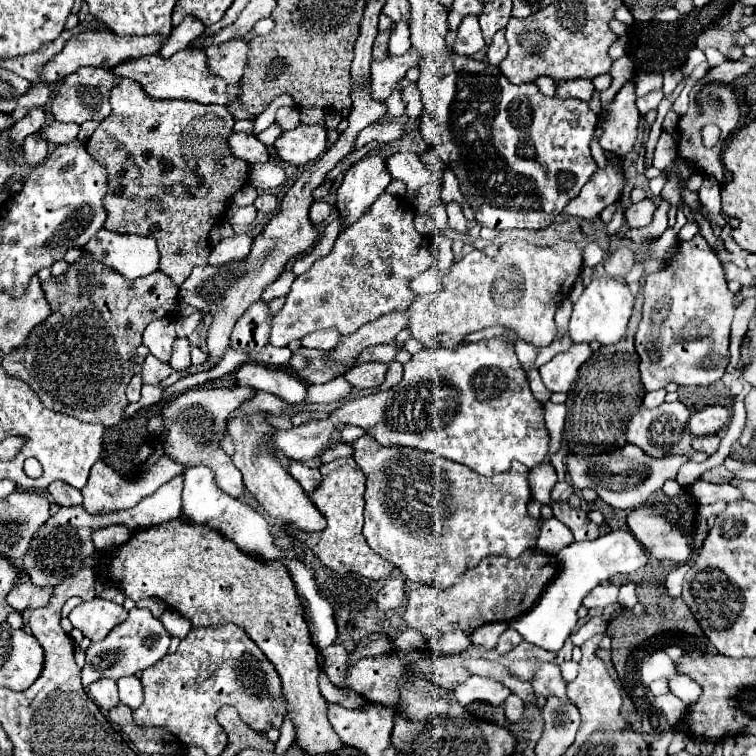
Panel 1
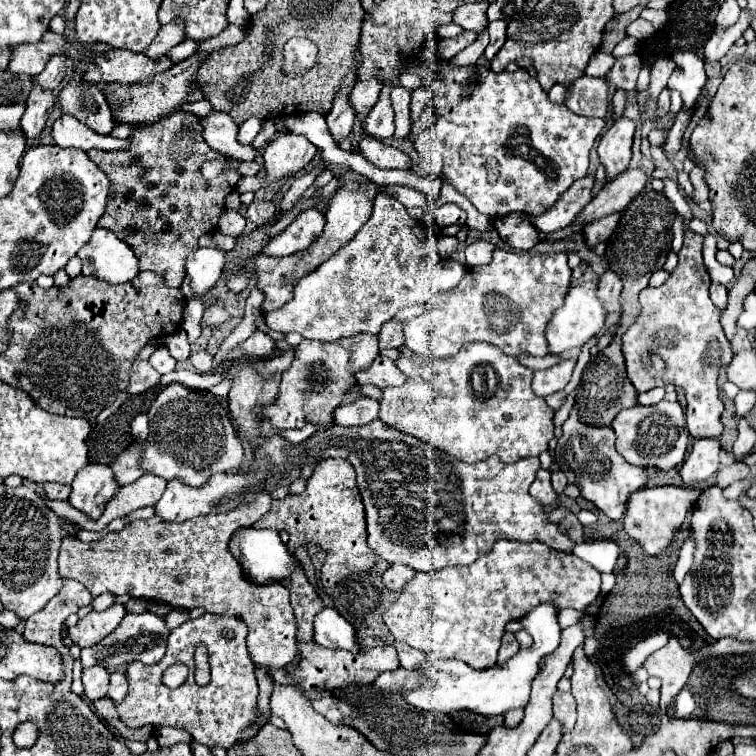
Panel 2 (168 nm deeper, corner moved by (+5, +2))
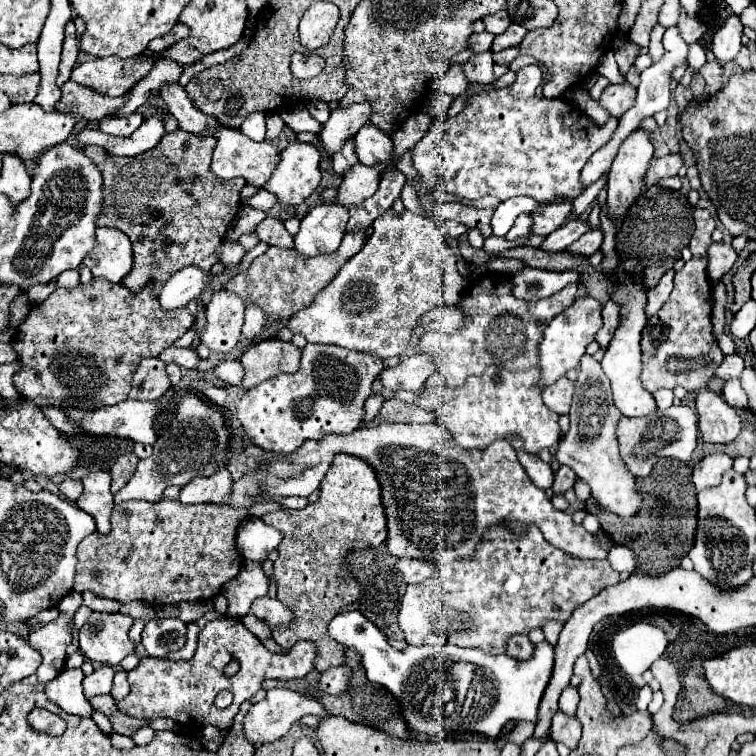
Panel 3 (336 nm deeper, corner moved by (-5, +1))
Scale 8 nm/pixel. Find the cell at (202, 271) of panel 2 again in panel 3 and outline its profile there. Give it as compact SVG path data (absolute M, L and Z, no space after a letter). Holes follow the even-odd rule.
M184 267L178 273L172 273L172 277L164 283L160 289L158 301L164 311L174 311L184 305L188 305L196 295L202 295L210 283L206 281L208 273L204 273L200 267Z

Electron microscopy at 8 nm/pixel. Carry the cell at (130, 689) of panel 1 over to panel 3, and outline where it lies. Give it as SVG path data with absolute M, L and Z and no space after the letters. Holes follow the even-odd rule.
M122 669L122 671L116 671L114 675L114 687L112 687L112 697L116 701L122 701L126 695L130 693L130 685L128 685L128 673Z

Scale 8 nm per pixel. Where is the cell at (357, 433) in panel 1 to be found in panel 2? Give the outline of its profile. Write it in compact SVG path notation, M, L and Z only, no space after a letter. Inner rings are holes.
M362 396L352 404L342 404L336 412L334 412L334 424L338 426L364 426L370 424L378 418L380 406L378 400Z

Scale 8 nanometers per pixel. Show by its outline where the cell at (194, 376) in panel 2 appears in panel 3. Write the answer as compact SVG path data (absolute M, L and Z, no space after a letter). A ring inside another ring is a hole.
M266 339L252 345L242 355L242 389L252 389L280 373L296 373L300 367L300 355L302 349L292 343L284 343L282 339Z

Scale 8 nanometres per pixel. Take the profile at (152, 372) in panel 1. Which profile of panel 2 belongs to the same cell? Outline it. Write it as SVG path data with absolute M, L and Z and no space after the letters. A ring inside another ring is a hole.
M134 360L132 370L130 370L128 392L142 394L142 392L154 388L158 384L158 380L160 380L160 374L146 360Z

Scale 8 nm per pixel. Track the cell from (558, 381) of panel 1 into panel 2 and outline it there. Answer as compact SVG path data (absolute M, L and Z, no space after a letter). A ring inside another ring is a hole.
M568 358L558 362L552 368L546 370L536 370L534 372L534 380L532 380L532 390L536 396L548 396L554 392L564 390L564 386L570 382L572 372L576 368L576 358Z

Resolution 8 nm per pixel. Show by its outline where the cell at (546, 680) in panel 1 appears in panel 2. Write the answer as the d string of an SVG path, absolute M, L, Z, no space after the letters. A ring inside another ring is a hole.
M554 692L554 718L558 718L564 724L564 734L574 728L576 722L576 700L570 692Z

